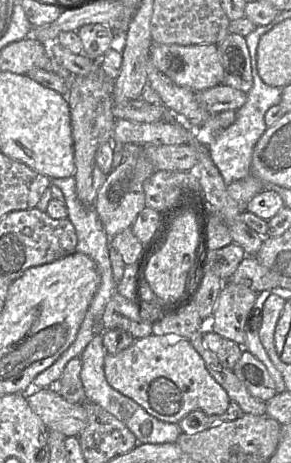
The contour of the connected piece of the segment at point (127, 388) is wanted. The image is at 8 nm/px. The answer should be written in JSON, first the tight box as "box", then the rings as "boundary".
{"box":[104,333,231,423],"boundary":[[[152,333],[147,337],[135,339],[131,346],[121,352],[105,355],[104,371],[105,378],[112,388],[131,398],[150,415],[164,422],[179,423],[193,411],[221,415],[231,403],[227,392],[210,375],[203,358],[188,338]]]}

